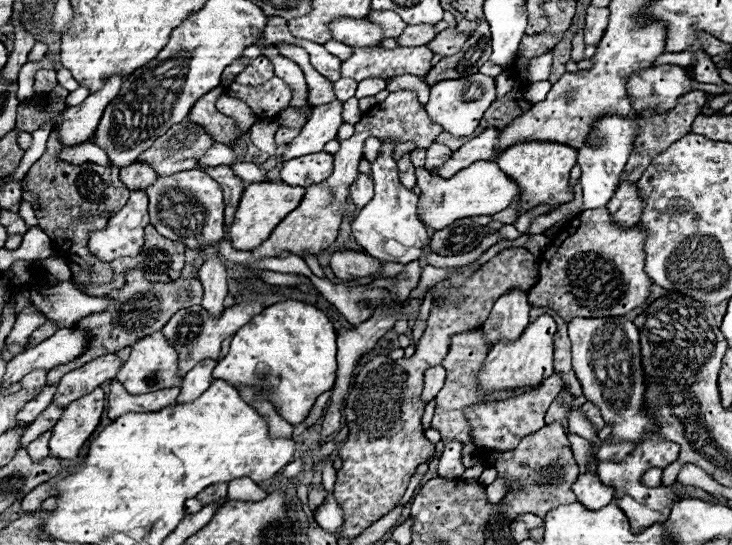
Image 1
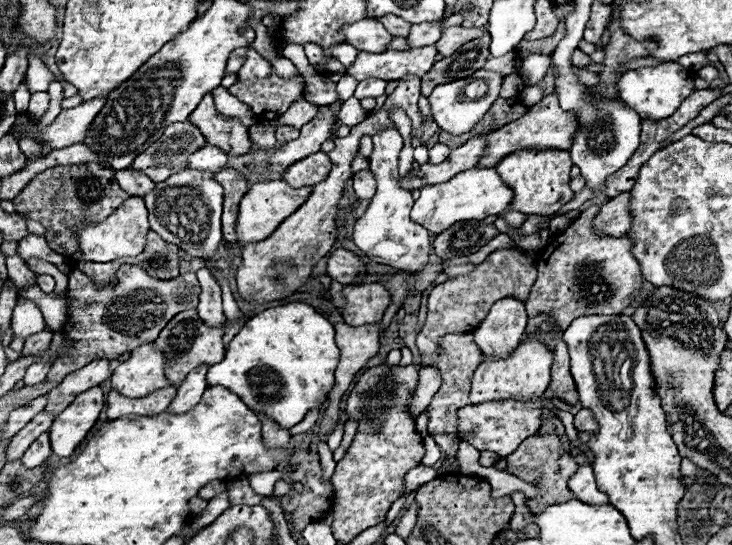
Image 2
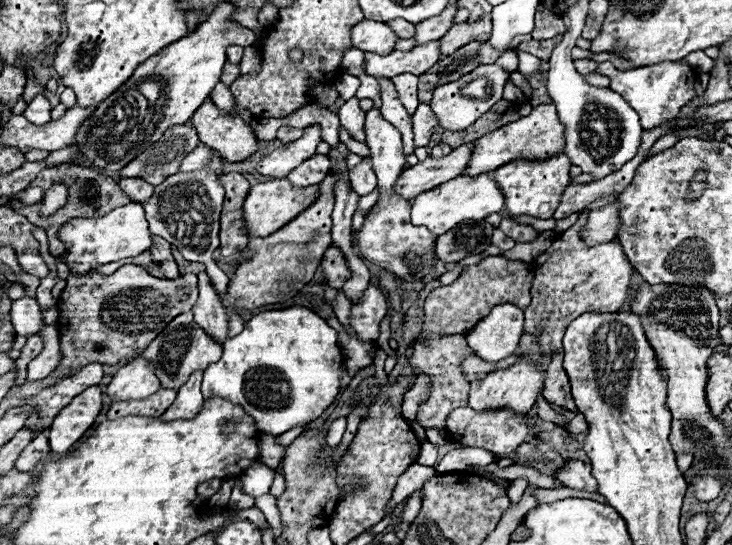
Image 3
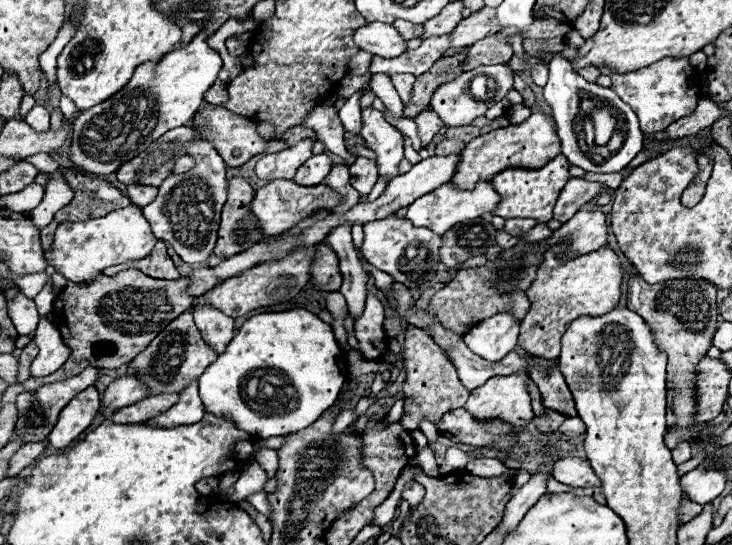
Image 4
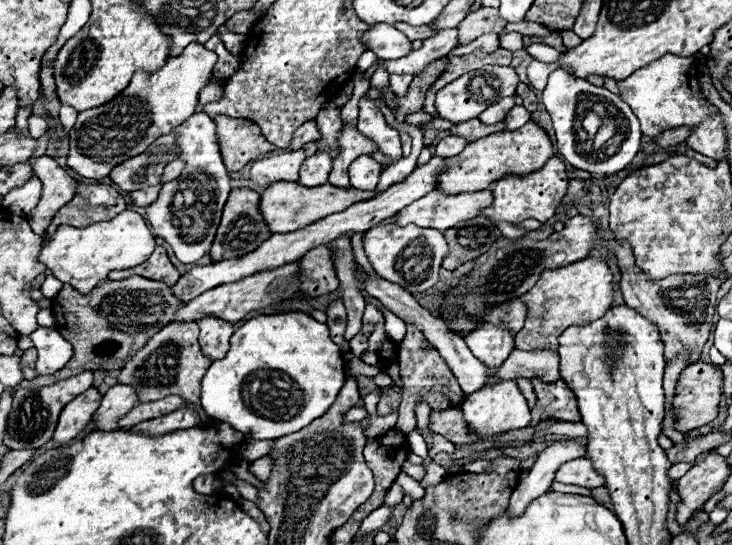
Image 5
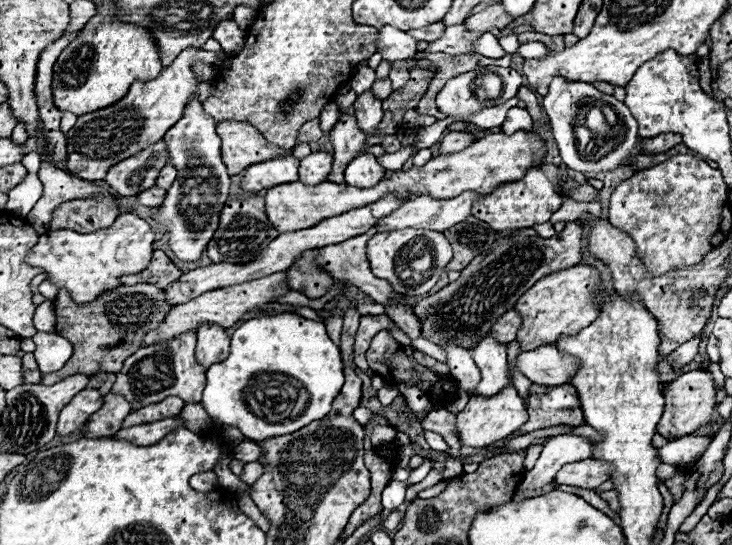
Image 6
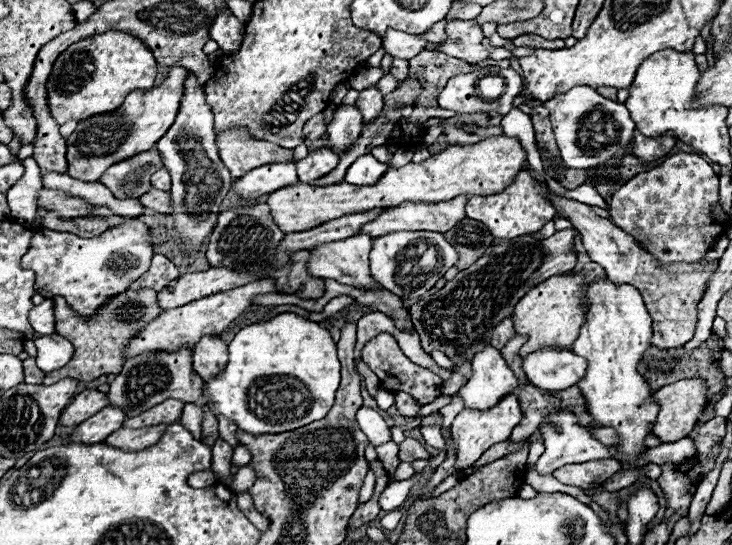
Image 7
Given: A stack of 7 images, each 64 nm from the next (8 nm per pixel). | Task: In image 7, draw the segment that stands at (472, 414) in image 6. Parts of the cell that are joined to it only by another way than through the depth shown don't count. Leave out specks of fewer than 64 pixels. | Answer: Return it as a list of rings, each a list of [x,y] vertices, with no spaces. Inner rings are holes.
[[[514,394],[502,398],[492,410],[486,412],[474,412],[474,410],[462,410],[454,422],[452,422],[452,440],[454,440],[454,452],[456,452],[456,470],[462,472],[470,466],[474,466],[474,462],[494,444],[500,444],[504,440],[510,438],[512,428],[520,422],[522,412],[518,406],[518,398]]]

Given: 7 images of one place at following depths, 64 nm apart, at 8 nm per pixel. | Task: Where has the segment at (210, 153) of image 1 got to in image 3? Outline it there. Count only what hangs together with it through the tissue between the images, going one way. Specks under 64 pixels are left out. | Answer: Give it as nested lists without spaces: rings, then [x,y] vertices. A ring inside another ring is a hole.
[[[200,144],[194,152],[190,152],[182,164],[180,164],[180,170],[182,172],[190,172],[190,170],[198,170],[198,168],[204,168],[208,164],[208,158],[210,158],[210,148]]]

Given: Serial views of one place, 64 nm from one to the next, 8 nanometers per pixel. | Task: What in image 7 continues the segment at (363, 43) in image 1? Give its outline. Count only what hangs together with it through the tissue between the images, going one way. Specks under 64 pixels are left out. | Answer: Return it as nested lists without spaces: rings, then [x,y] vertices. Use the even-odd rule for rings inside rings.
[[[388,30],[382,40],[382,48],[394,58],[414,58],[416,54],[426,50],[426,46],[428,42],[424,38],[400,30]]]

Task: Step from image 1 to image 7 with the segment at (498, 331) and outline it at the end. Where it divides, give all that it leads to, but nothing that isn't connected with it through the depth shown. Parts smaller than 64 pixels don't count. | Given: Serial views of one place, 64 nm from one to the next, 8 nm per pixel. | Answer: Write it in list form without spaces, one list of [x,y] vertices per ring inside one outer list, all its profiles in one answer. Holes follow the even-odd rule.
[[[486,346],[472,360],[472,378],[460,388],[458,396],[464,400],[464,408],[490,410],[516,388],[520,388],[520,382],[504,362],[500,350]]]

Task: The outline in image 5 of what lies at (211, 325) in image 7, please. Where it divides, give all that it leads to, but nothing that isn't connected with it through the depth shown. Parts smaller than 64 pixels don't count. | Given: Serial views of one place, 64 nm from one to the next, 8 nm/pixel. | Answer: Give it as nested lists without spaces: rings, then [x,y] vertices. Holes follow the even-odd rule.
[[[290,262],[288,266],[280,266],[276,270],[266,270],[266,272],[254,274],[254,276],[244,278],[244,280],[234,282],[234,284],[216,286],[214,290],[206,290],[198,298],[194,298],[188,304],[180,306],[176,310],[172,322],[198,322],[204,316],[214,316],[214,318],[224,318],[226,322],[234,324],[238,320],[242,320],[242,316],[246,316],[252,310],[266,308],[272,302],[290,300],[298,292],[298,278],[296,278],[296,274],[298,274],[298,262]]]

